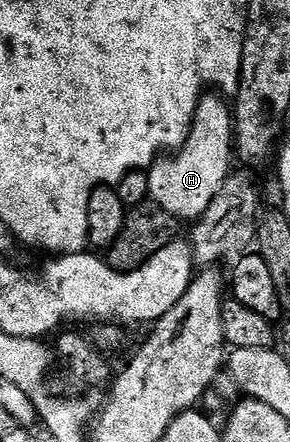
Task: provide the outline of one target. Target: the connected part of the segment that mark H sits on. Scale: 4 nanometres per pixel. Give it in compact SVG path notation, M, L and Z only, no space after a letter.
M213 92L202 96L193 113L193 123L184 144L168 156L158 158L148 167L152 205L163 208L163 212L182 223L192 223L201 218L207 208L211 208L211 200L215 200L219 188L223 188L229 178L229 165L235 162L233 115L230 107L225 107L224 101L226 102L224 97Z

